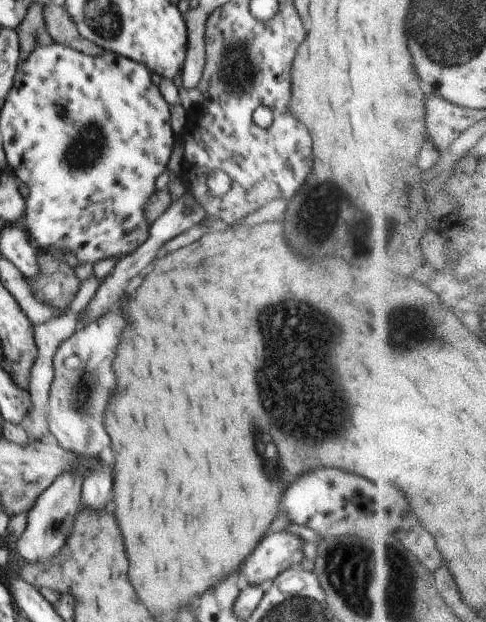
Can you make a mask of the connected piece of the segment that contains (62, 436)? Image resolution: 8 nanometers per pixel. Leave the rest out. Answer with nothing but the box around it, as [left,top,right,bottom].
[49,310,124,458]

